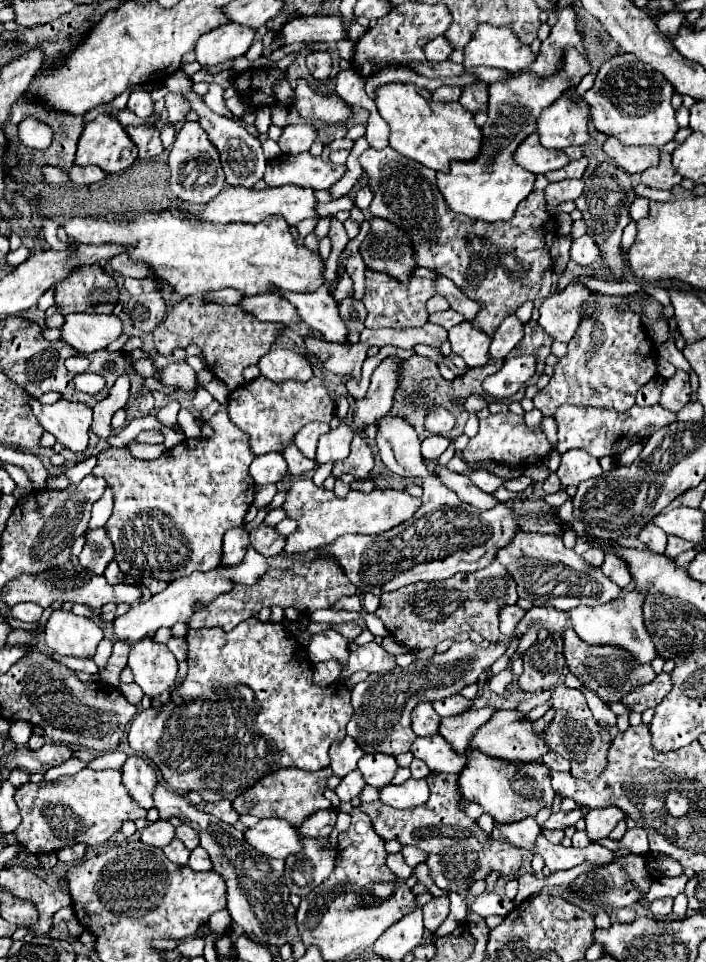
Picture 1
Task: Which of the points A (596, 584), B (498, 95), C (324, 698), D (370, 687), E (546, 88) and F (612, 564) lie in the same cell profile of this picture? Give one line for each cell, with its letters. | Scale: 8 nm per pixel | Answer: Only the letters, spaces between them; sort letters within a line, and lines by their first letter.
A
B E
C
D
F

